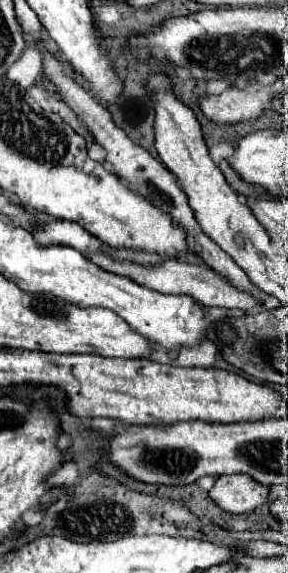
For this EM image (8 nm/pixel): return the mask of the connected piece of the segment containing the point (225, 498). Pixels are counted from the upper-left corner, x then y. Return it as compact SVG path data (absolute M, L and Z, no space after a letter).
M219 475L209 491L215 505L227 513L249 513L267 501L269 487L249 475Z

